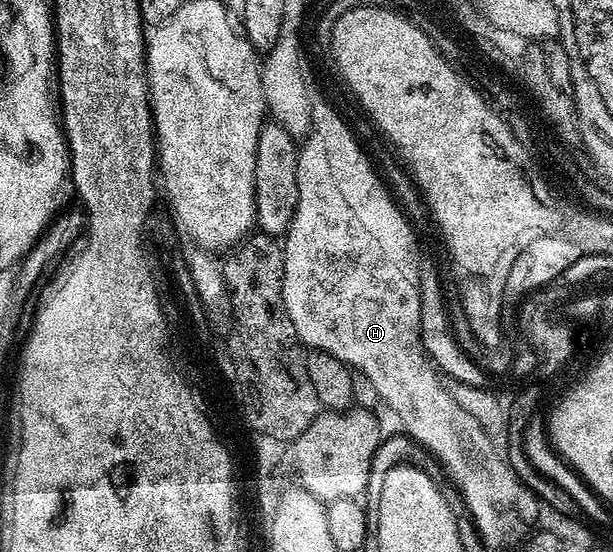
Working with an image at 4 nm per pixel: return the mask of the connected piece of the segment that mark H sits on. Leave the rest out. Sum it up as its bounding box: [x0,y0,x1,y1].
[282,100,521,530]

